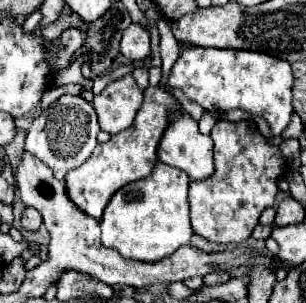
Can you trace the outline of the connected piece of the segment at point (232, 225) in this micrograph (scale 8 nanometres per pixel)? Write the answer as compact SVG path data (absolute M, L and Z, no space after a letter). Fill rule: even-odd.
M219 120L211 130L211 138L215 142L215 174L207 180L189 184L191 226L195 234L211 242L239 244L251 236L253 228L259 224L261 212L273 206L277 180L285 174L287 166L281 160L279 148L267 144L245 120Z

